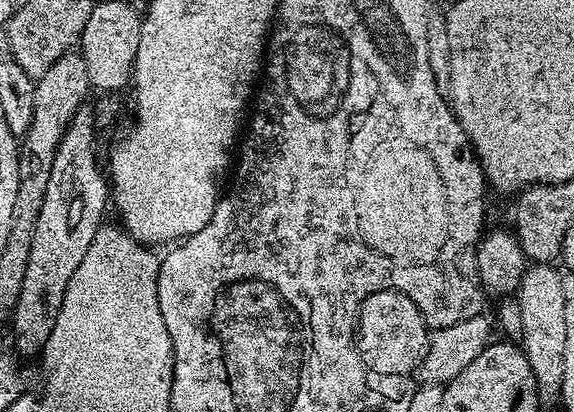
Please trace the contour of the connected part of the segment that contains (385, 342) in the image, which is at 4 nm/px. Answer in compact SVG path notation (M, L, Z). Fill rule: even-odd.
M376 291L373 297L363 297L357 305L351 321L351 349L355 353L355 361L363 367L363 371L371 377L379 377L387 385L417 385L416 373L422 366L425 356L425 337L422 333L428 332L429 326L423 320L421 311L413 299L404 293Z

